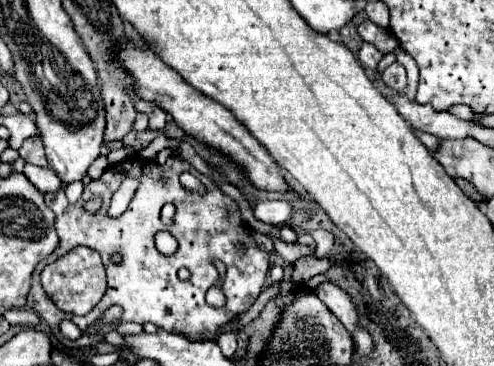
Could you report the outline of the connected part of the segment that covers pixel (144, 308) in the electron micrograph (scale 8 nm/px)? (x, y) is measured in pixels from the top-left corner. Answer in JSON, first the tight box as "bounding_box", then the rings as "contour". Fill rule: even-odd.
{"bounding_box":[27,157,269,349],"contour":[[[169,157],[165,165],[145,163],[145,161],[139,161],[139,159],[135,159],[135,161],[127,159],[119,165],[111,165],[109,169],[105,169],[105,173],[101,175],[99,181],[91,181],[89,185],[85,185],[85,191],[83,191],[83,195],[77,203],[69,203],[63,189],[59,189],[57,193],[47,193],[45,203],[57,215],[55,225],[57,225],[57,233],[59,233],[59,249],[53,251],[49,255],[49,259],[43,259],[37,265],[37,269],[33,273],[31,293],[27,297],[27,307],[33,309],[35,313],[39,313],[47,321],[53,335],[67,349],[89,347],[89,345],[95,345],[95,343],[103,341],[103,335],[107,331],[111,331],[111,325],[101,325],[97,335],[89,335],[87,329],[91,325],[95,325],[111,305],[123,307],[121,321],[155,323],[157,327],[161,327],[169,333],[175,331],[179,335],[185,335],[185,337],[197,341],[205,333],[215,333],[221,325],[231,321],[235,315],[249,309],[255,303],[255,299],[259,297],[265,275],[269,271],[269,255],[259,251],[257,243],[247,233],[245,225],[241,223],[237,203],[233,199],[229,199],[227,195],[223,195],[219,191],[219,187],[209,177],[199,175],[199,171],[195,171],[189,163],[185,163],[177,157]],[[183,171],[193,173],[197,179],[201,179],[207,193],[205,195],[189,193],[179,181],[179,175]],[[127,177],[137,177],[141,181],[141,185],[139,185],[133,201],[129,203],[129,209],[121,217],[109,217],[109,213],[107,213],[109,199],[119,189],[121,181],[127,179]],[[97,195],[103,197],[103,207],[101,207],[99,213],[91,215],[83,209],[83,203],[89,201],[91,197],[97,197]],[[165,203],[173,203],[175,209],[177,209],[173,225],[165,225],[161,221],[161,207]],[[161,229],[169,231],[179,241],[179,249],[171,257],[161,255],[155,247],[153,235]],[[79,245],[95,249],[101,255],[105,271],[107,271],[107,291],[105,291],[103,299],[97,303],[97,307],[93,311],[89,311],[83,317],[67,315],[65,311],[57,309],[53,305],[53,301],[47,297],[47,293],[43,291],[41,279],[39,279],[41,271],[49,263],[53,263],[65,251],[71,251]],[[113,253],[123,253],[123,261],[119,265],[113,265],[109,261],[109,257]],[[213,259],[221,259],[227,267],[225,279],[223,279],[223,285],[221,285],[223,293],[225,293],[225,305],[223,307],[211,307],[205,301],[207,291],[219,279],[219,271],[215,269]],[[181,267],[187,267],[191,271],[189,281],[181,281],[177,277],[177,271]],[[63,319],[73,321],[81,329],[81,337],[77,341],[69,341],[61,335],[59,323]]]}

